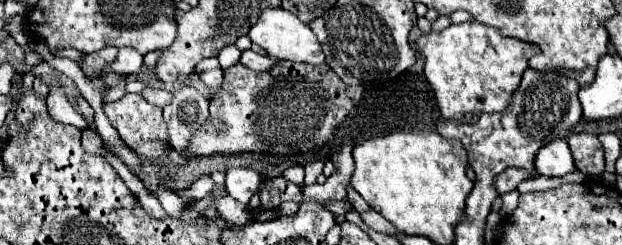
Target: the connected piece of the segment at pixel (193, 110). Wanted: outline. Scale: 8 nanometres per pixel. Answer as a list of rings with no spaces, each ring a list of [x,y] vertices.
[[[184,85],[172,93],[172,101],[162,107],[168,125],[170,145],[182,153],[192,131],[208,117],[208,99],[194,87]]]

